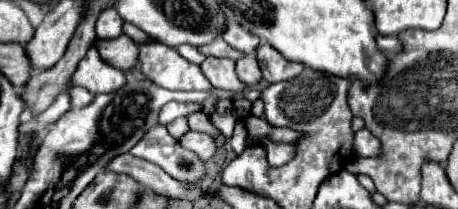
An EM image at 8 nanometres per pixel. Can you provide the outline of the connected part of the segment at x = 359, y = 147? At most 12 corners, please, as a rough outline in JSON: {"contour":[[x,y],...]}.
{"contour":[[367,129],[355,133],[357,157],[379,157],[381,143]]}

